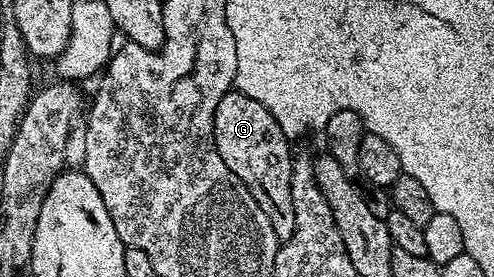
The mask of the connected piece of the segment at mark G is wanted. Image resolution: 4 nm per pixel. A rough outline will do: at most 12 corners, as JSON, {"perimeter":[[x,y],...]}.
{"perimeter":[[221,95],[213,135],[280,242],[295,230],[293,148],[257,99]]}

